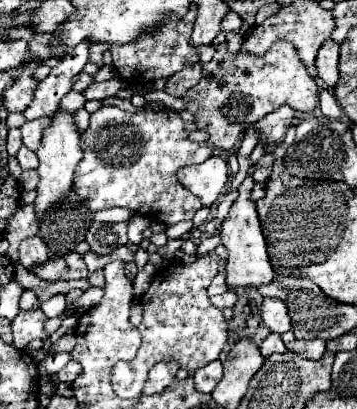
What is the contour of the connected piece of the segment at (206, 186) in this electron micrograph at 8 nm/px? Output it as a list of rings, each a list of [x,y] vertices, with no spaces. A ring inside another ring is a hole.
[[[213,155],[211,159],[199,165],[187,165],[179,169],[177,179],[185,189],[189,189],[193,195],[201,199],[203,207],[213,207],[225,191],[227,173],[229,173],[227,161]]]

